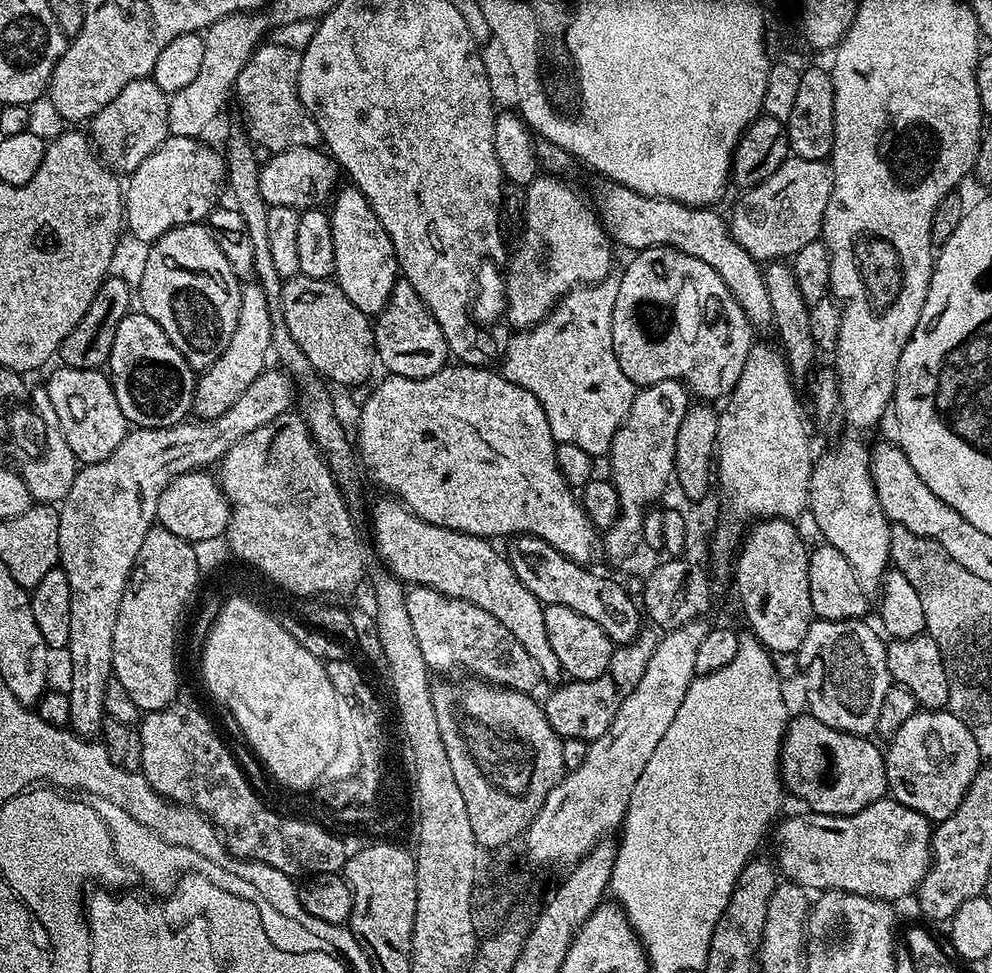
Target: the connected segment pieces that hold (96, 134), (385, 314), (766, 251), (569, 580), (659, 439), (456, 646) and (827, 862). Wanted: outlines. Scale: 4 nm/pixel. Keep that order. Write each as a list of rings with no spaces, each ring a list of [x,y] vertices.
[[[151,78],[135,80],[114,98],[90,121],[90,139],[98,146],[99,155],[109,168],[120,174],[131,174],[135,168],[142,166],[158,146],[168,139],[168,102],[169,97]]]
[[[397,279],[394,290],[390,290],[388,305],[375,317],[372,333],[376,339],[376,354],[382,368],[384,364],[385,373],[421,380],[442,370],[449,363],[450,353],[446,346],[446,338],[442,338],[442,326],[438,326],[434,314],[430,314],[422,298],[418,298],[418,290],[414,290],[414,286],[410,286],[410,282],[406,279]]]
[[[789,155],[758,186],[747,189],[732,208],[732,237],[757,262],[784,262],[820,236],[820,227],[832,193],[832,170],[825,161]]]
[[[521,534],[511,537],[507,544],[506,555],[518,582],[522,582],[522,586],[526,586],[541,604],[570,606],[570,610],[578,610],[578,614],[602,626],[613,645],[630,644],[635,640],[642,627],[642,612],[637,601],[636,604],[632,601],[631,594],[618,581],[587,572],[589,569],[585,565],[566,559],[554,546],[536,536]]]
[[[663,380],[641,387],[630,406],[630,414],[614,434],[607,463],[612,463],[610,479],[620,499],[620,516],[602,536],[602,552],[612,560],[624,560],[642,544],[644,513],[673,483],[676,463],[674,446],[678,442],[678,426],[686,418],[690,393],[682,380]]]
[[[412,586],[407,589],[404,601],[406,602],[406,614],[410,614],[410,623],[414,625],[414,635],[418,637],[418,646],[422,646],[422,658],[426,658],[429,669],[433,673],[444,672],[440,674],[448,674],[451,668],[465,668],[467,675],[472,678],[479,678],[493,686],[499,686],[502,688],[513,688],[519,692],[531,693],[532,688],[536,688],[539,684],[542,684],[542,677],[538,666],[534,666],[534,658],[530,658],[530,654],[526,654],[526,646],[522,646],[522,642],[518,642],[518,638],[514,638],[514,634],[510,634],[510,630],[506,630],[506,626],[502,626],[502,622],[498,622],[498,618],[494,618],[494,614],[490,614],[486,610],[482,610],[478,606],[474,606],[470,602],[465,600],[459,600],[458,598],[450,598],[446,594],[442,594],[438,590],[433,588],[422,588],[419,586]]]
[[[891,798],[874,802],[849,816],[827,816],[811,810],[805,813],[805,816],[785,815],[774,828],[774,860],[785,881],[801,884],[809,890],[839,890],[889,902],[897,902],[903,896],[911,897],[919,888],[932,862],[933,825],[922,814]]]

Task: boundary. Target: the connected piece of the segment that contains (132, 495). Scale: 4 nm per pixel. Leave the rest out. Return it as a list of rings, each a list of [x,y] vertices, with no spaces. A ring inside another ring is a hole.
[[[278,368],[265,369],[263,374],[243,391],[242,397],[218,418],[195,422],[196,424],[187,420],[172,427],[135,427],[129,431],[126,438],[122,438],[118,450],[114,450],[110,458],[97,464],[83,465],[77,471],[74,486],[70,486],[70,494],[66,494],[66,498],[58,508],[59,567],[64,569],[66,578],[70,582],[70,638],[66,655],[68,655],[68,664],[72,667],[72,677],[66,685],[70,698],[68,724],[77,736],[96,738],[101,735],[105,727],[106,686],[108,681],[113,679],[114,622],[118,622],[118,606],[122,606],[122,594],[128,585],[128,575],[138,558],[138,550],[142,550],[142,542],[146,534],[157,523],[156,511],[158,498],[162,498],[162,490],[166,490],[166,486],[170,486],[170,482],[174,482],[174,478],[182,474],[199,472],[215,465],[224,457],[226,450],[234,446],[234,442],[241,441],[246,435],[258,430],[258,427],[268,425],[274,418],[289,411],[295,396],[296,386],[289,374]]]

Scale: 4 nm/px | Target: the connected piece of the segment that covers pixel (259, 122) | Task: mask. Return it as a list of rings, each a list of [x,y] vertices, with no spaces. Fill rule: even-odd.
[[[264,42],[252,53],[238,74],[234,100],[240,103],[246,135],[253,145],[275,154],[291,148],[320,148],[320,131],[298,94],[300,52],[290,46]]]

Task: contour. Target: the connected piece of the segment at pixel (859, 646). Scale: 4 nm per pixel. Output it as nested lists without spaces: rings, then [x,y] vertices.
[[[813,619],[812,625],[806,630],[806,638],[802,638],[800,651],[795,655],[799,664],[799,679],[804,679],[804,696],[808,699],[807,711],[811,716],[839,732],[871,737],[876,730],[882,698],[886,698],[886,690],[893,683],[893,678],[886,666],[886,644],[881,633],[864,623],[868,622],[863,619]]]

